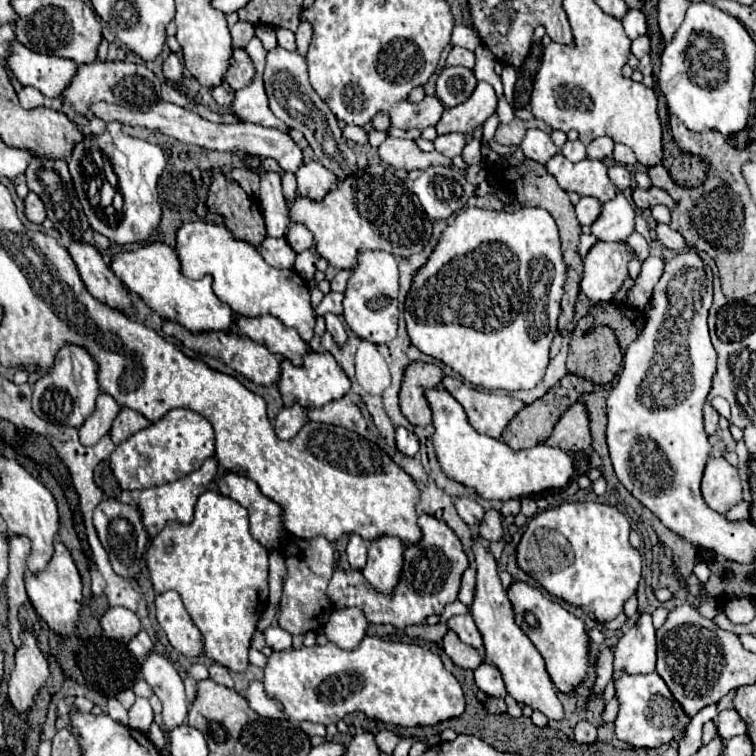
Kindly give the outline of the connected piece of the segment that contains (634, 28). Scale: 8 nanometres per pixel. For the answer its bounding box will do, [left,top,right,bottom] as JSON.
[623,10,647,40]

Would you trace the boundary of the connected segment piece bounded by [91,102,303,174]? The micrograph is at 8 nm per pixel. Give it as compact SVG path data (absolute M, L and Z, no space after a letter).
M97 102L91 104L91 112L93 116L105 120L105 122L121 122L121 124L131 124L131 126L147 126L151 130L159 130L167 136L173 136L181 142L187 144L197 144L201 148L211 148L211 150L231 150L231 152L243 152L243 154L255 154L255 156L263 156L263 158L275 158L279 162L279 166L285 172L297 172L297 168L303 162L301 156L301 148L283 132L275 130L275 128L265 128L265 126L257 126L257 124L245 124L245 122L235 122L235 124L213 124L205 118L201 118L199 114L193 114L185 108L173 106L169 102L159 102L155 104L151 110L147 112L131 112L127 108L121 108L117 104L107 104L107 102Z

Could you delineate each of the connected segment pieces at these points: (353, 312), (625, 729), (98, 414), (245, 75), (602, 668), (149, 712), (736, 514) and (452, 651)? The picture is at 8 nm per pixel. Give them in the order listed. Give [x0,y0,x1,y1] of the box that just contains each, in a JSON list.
[[345,252,399,344],[615,672,691,748],[79,392,121,446],[225,48,255,90],[595,648,613,692],[129,698,153,730],[727,502,749,520],[443,630,483,670]]

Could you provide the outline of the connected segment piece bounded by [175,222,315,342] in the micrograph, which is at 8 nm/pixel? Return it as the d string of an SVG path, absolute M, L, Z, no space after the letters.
M189 222L189 224L181 226L179 232L177 232L175 252L177 252L179 262L181 262L181 272L185 276L189 276L189 278L201 278L203 274L211 274L213 276L213 290L215 290L217 298L221 302L229 304L237 314L249 316L249 318L271 314L271 316L279 318L287 328L295 328L305 342L311 342L313 328L315 328L315 312L313 312L311 302L309 302L309 288L307 288L305 280L295 270L271 268L261 258L261 254L259 254L259 250L255 246L251 246L247 242L241 242L241 240L235 240L231 236L231 232L223 224Z

